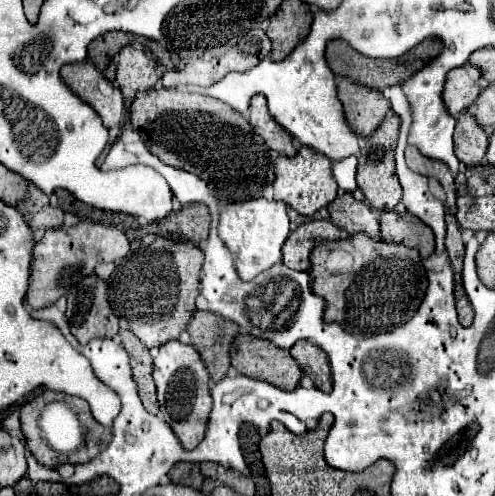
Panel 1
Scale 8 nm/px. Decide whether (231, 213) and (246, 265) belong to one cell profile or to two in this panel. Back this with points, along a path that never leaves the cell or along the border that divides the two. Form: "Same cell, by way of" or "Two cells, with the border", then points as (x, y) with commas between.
Same cell, by way of (252, 240)

